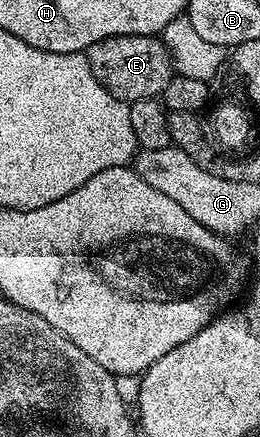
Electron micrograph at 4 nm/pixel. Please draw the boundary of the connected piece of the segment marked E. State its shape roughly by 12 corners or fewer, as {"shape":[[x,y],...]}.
{"shape":[[157,36],[100,39],[84,53],[116,99],[161,98],[176,75]]}

